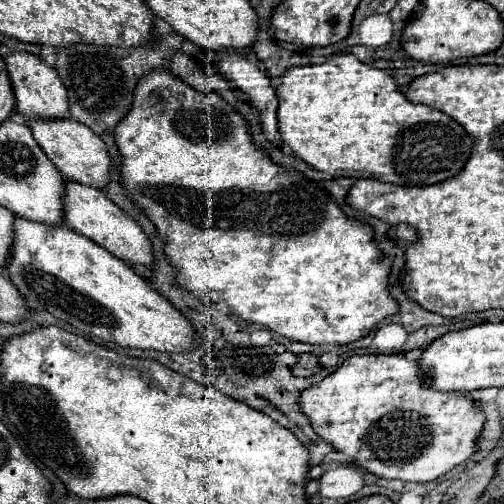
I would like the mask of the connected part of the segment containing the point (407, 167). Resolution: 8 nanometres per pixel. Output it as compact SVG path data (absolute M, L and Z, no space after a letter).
M352 53L332 55L322 65L288 67L280 77L276 97L278 129L284 145L288 145L300 161L318 171L330 173L332 177L372 177L384 183L406 187L432 185L456 175L456 171L464 167L472 151L472 139L462 129L462 125L458 125L452 117L434 107L410 103L386 71L374 69L358 61Z

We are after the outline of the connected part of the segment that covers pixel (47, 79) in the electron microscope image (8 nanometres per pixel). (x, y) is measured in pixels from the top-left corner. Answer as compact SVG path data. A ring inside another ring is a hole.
M8 53L4 57L6 71L12 81L18 113L24 117L68 117L68 95L58 71L32 53Z

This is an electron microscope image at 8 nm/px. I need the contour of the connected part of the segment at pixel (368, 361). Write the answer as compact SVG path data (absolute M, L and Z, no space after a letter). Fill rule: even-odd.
M400 353L382 355L354 355L348 357L334 373L324 377L300 395L300 411L310 419L318 437L330 443L338 453L344 453L356 467L384 479L434 481L452 467L466 461L474 451L474 441L484 425L484 415L474 401L464 393L442 393L422 387L422 371L416 361L408 361Z

